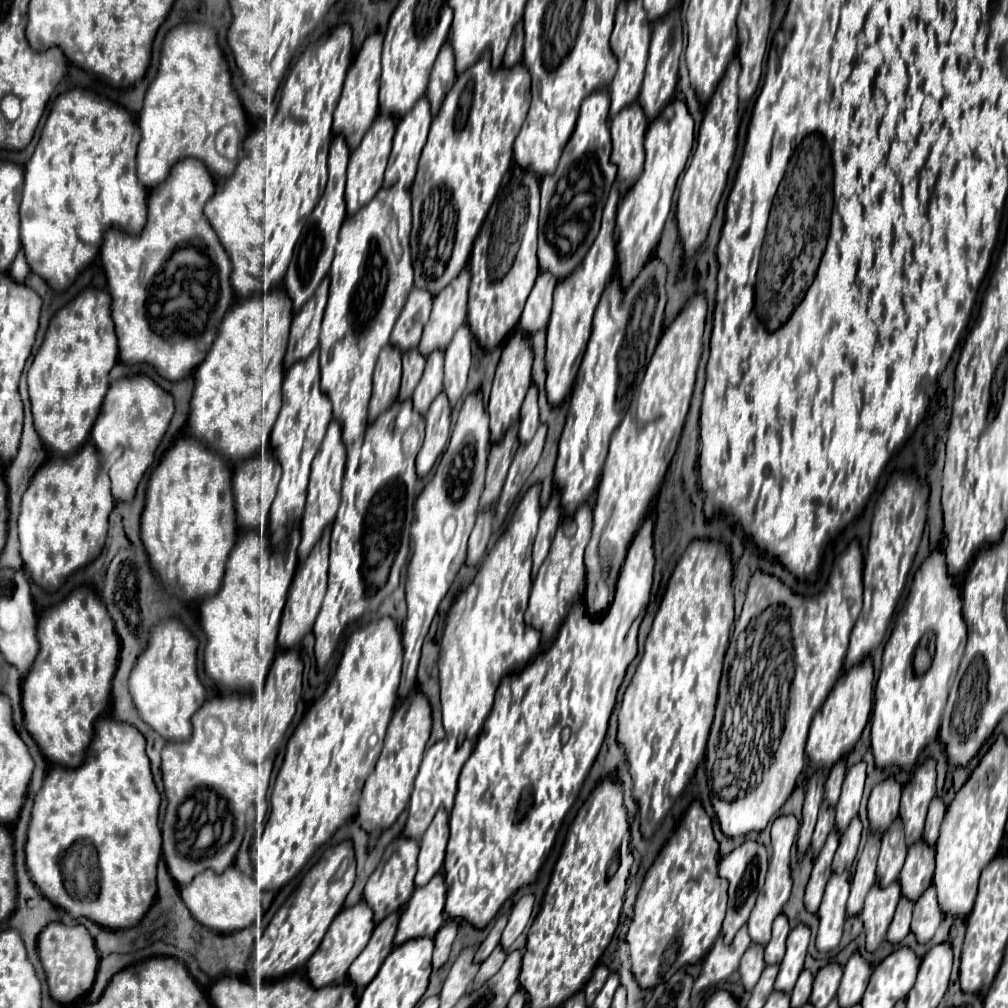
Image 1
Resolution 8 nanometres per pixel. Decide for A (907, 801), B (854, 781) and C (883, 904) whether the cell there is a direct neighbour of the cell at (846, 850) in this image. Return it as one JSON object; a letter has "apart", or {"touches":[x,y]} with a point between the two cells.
{"A":"apart","B":{"touches":[849,823]},"C":"apart"}

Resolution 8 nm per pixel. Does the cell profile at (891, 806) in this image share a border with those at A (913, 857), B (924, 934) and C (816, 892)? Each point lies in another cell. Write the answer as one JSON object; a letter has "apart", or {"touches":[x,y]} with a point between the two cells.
{"A":"apart","B":"apart","C":"apart"}

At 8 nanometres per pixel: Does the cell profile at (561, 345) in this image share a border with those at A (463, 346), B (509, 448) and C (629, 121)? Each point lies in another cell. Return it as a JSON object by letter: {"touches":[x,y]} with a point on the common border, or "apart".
{"A":"apart","B":"apart","C":{"touches":[618,187]}}

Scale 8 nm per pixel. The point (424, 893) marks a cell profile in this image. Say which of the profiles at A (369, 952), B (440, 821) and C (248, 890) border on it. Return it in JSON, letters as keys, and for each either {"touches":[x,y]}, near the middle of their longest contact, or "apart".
{"A":{"touches":[396,928]},"B":{"touches":[428,880]},"C":"apart"}

